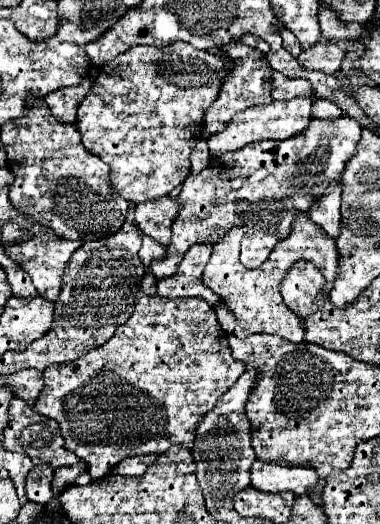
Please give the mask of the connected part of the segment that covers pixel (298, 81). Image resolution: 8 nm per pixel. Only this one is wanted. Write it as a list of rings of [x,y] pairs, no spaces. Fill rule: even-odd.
[[[274,72],[272,78],[272,98],[274,100],[292,100],[292,98],[314,98],[314,88],[304,78],[286,78],[280,72]]]

